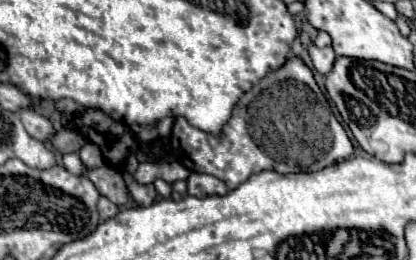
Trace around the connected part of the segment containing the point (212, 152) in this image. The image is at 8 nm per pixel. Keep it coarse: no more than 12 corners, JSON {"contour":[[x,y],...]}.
{"contour":[[300,57],[246,91],[220,135],[184,117],[186,169],[236,189],[352,155]]}

